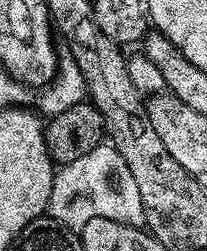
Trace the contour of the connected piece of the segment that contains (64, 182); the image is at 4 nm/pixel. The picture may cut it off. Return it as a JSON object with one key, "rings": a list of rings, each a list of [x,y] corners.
{"rings":[[[101,145],[77,161],[62,164],[53,177],[53,193],[49,193],[46,214],[56,219],[63,227],[76,233],[93,217],[109,217],[109,221],[128,223],[130,227],[143,227],[145,212],[139,194],[130,182],[124,181],[115,187],[115,174],[121,171],[121,160],[114,147]]]}

